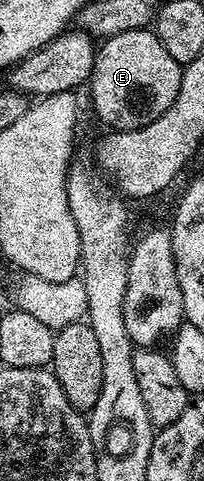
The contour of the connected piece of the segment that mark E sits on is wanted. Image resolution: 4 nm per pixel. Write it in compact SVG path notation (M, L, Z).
M139 28L130 30L126 34L109 36L99 45L94 62L90 81L92 108L102 123L109 124L107 126L109 129L118 132L133 132L142 126L150 126L150 122L154 122L159 116L166 114L166 110L170 110L174 98L178 98L181 75L182 65L174 62L174 58L170 58L170 54L166 54L166 46L162 46L155 31Z

